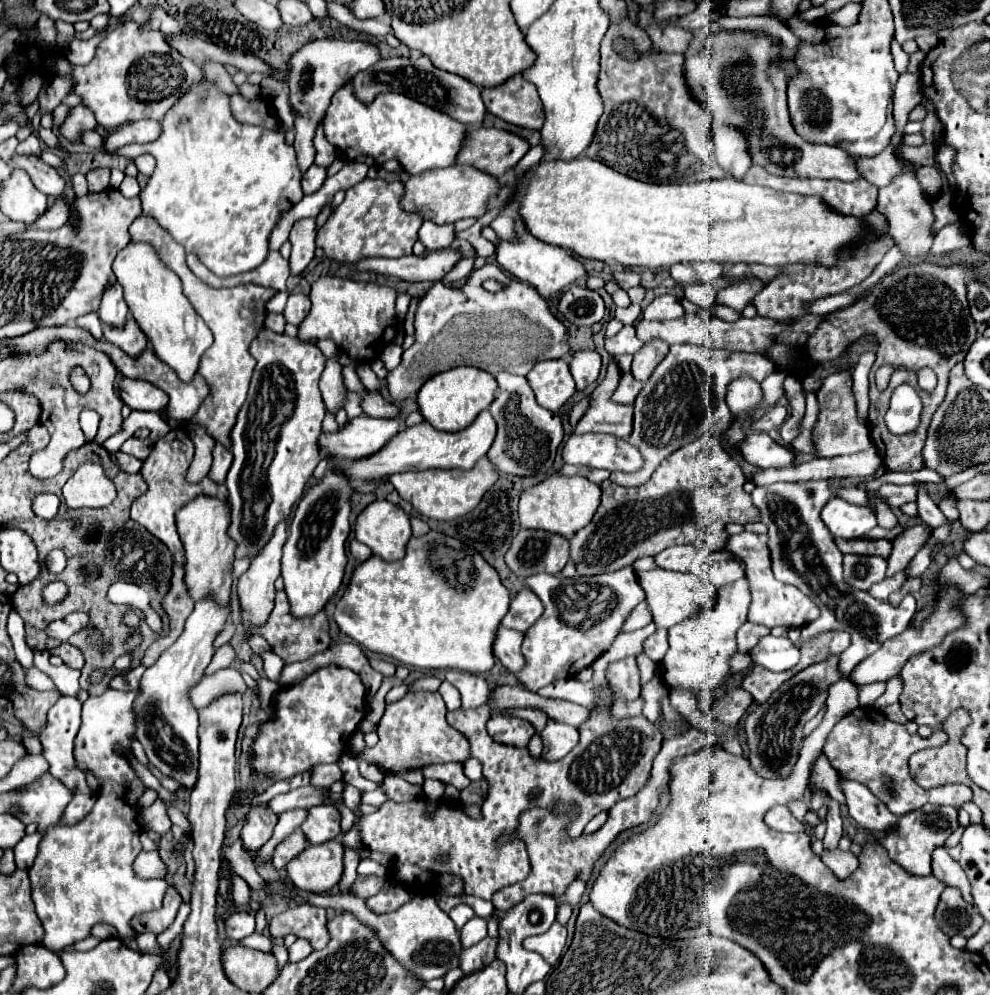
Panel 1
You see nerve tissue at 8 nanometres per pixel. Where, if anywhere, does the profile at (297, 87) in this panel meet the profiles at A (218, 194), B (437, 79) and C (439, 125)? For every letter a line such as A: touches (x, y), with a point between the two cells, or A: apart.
A: touches (296, 158)
B: touches (364, 70)
C: touches (331, 99)

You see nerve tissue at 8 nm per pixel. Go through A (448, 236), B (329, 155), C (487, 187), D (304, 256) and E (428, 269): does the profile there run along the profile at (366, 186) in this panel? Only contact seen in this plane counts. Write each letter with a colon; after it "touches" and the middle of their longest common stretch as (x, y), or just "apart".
A: touches (418, 230)
B: apart
C: touches (406, 210)
D: touches (314, 239)
E: touches (382, 257)

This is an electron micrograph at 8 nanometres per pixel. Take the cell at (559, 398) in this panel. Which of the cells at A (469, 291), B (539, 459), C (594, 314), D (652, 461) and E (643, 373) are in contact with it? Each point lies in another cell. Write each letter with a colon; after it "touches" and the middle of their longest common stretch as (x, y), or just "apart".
A: touches (544, 360)
B: touches (535, 399)
C: apart
D: apart
E: apart

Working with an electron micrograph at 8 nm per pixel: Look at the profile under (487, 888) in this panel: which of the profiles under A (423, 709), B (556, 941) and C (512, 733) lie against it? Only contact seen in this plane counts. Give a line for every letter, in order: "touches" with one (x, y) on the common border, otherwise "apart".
A: touches (459, 732)
B: apart
C: touches (497, 741)

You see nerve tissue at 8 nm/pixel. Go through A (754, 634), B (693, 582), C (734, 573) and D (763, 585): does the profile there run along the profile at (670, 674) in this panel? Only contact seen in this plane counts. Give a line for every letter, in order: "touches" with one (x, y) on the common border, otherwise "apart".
A: touches (735, 635)
B: touches (698, 612)
C: touches (731, 583)
D: touches (750, 597)

